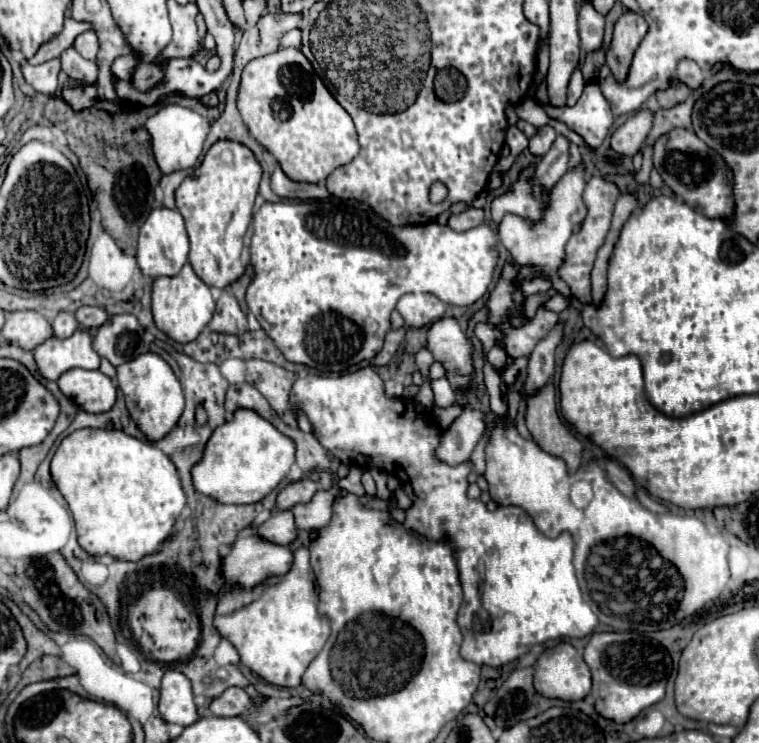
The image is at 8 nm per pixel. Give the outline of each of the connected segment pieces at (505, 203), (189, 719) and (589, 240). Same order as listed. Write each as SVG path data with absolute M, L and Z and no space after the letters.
M528 167L526 171L520 173L516 185L510 191L506 191L504 195L492 199L490 211L492 211L492 219L494 219L496 225L500 223L504 213L516 213L516 215L528 217L532 221L536 221L536 217L540 217L540 213L544 213L546 201L540 203L532 197L532 187L528 183L532 173L534 173L534 167Z
M172 669L164 673L162 685L160 685L158 709L166 723L176 723L176 725L186 727L198 719L192 687L188 685L188 677Z
M590 177L588 183L586 183L586 189L584 189L584 205L588 209L586 213L586 219L582 221L582 227L578 233L574 233L568 243L566 243L566 255L564 255L564 261L560 263L558 267L558 275L562 281L566 281L566 285L570 287L572 295L580 301L580 303L590 303L590 271L592 271L592 265L594 265L594 259L596 259L596 253L598 249L602 247L604 239L606 239L606 233L610 229L610 221L612 221L612 209L614 209L614 203L620 195L620 189L618 185L602 179L602 177Z

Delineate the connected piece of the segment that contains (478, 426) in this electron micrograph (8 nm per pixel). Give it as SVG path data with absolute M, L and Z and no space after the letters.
M464 409L452 425L442 431L440 445L434 451L438 461L448 465L460 465L470 459L476 443L484 435L484 415L476 409Z

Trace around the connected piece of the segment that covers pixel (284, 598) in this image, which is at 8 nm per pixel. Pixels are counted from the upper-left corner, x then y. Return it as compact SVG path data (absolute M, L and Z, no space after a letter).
M305 547L295 550L294 558L303 558L303 563L294 563L292 569L276 583L264 585L260 597L252 603L234 609L236 601L230 597L230 589L224 589L218 595L218 609L214 617L216 631L236 647L246 667L250 667L268 683L280 687L298 687L304 669L316 657L316 653L320 653L326 639L330 637L328 621L316 611L318 595L314 573L308 557L302 556L309 555L307 550Z

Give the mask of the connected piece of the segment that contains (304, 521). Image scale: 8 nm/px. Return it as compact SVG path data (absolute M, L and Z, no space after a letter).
M334 485L330 491L316 491L314 497L308 503L298 503L292 507L296 527L302 531L322 529L332 519L332 501L338 493L338 485Z

